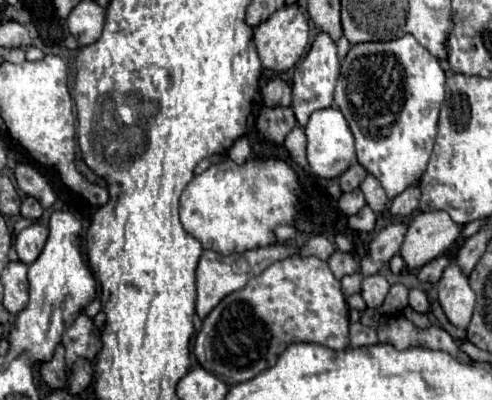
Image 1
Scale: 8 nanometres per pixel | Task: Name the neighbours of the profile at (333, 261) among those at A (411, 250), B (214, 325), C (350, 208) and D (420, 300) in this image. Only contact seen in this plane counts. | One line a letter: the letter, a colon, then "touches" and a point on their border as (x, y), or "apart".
A: apart
B: touches (331, 271)
C: apart
D: apart

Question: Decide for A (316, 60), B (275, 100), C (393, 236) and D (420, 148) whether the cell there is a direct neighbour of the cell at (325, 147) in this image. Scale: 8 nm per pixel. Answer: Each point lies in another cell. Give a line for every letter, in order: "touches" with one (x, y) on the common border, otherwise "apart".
A: touches (315, 111)
B: apart
C: apart
D: touches (349, 128)

